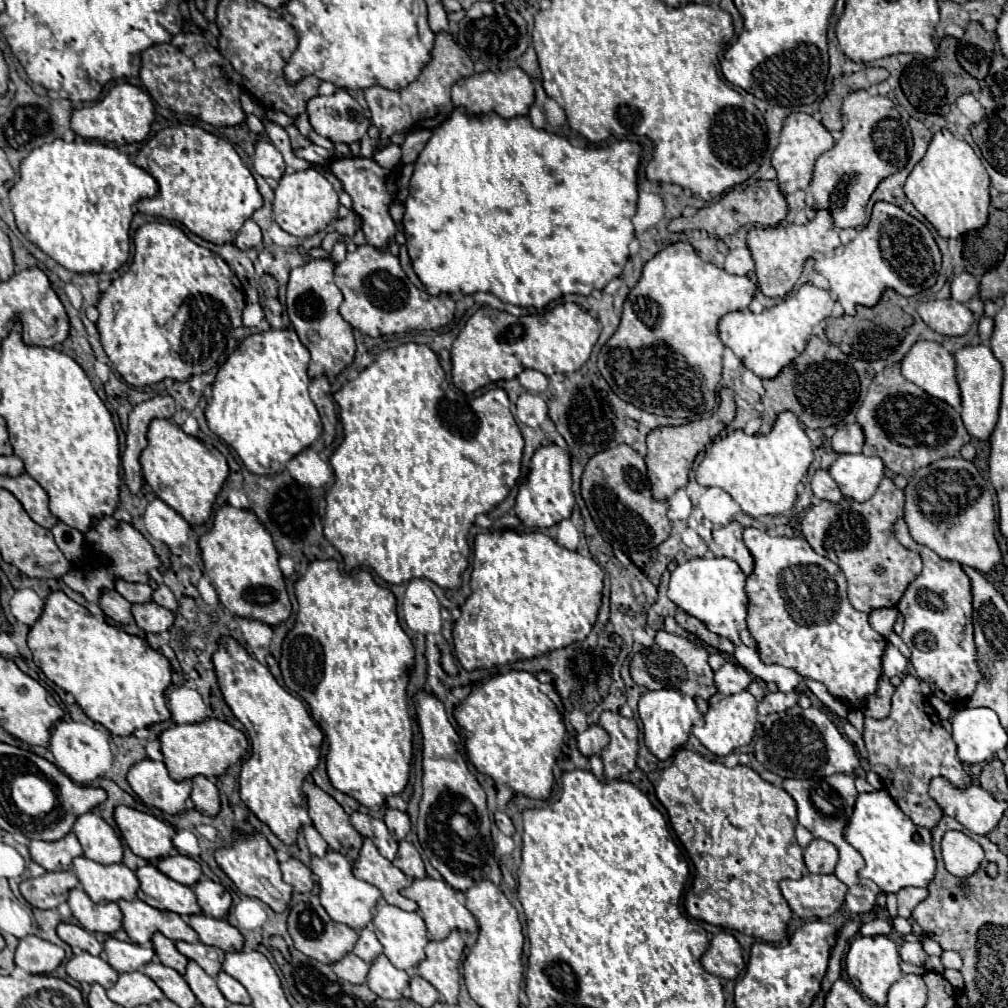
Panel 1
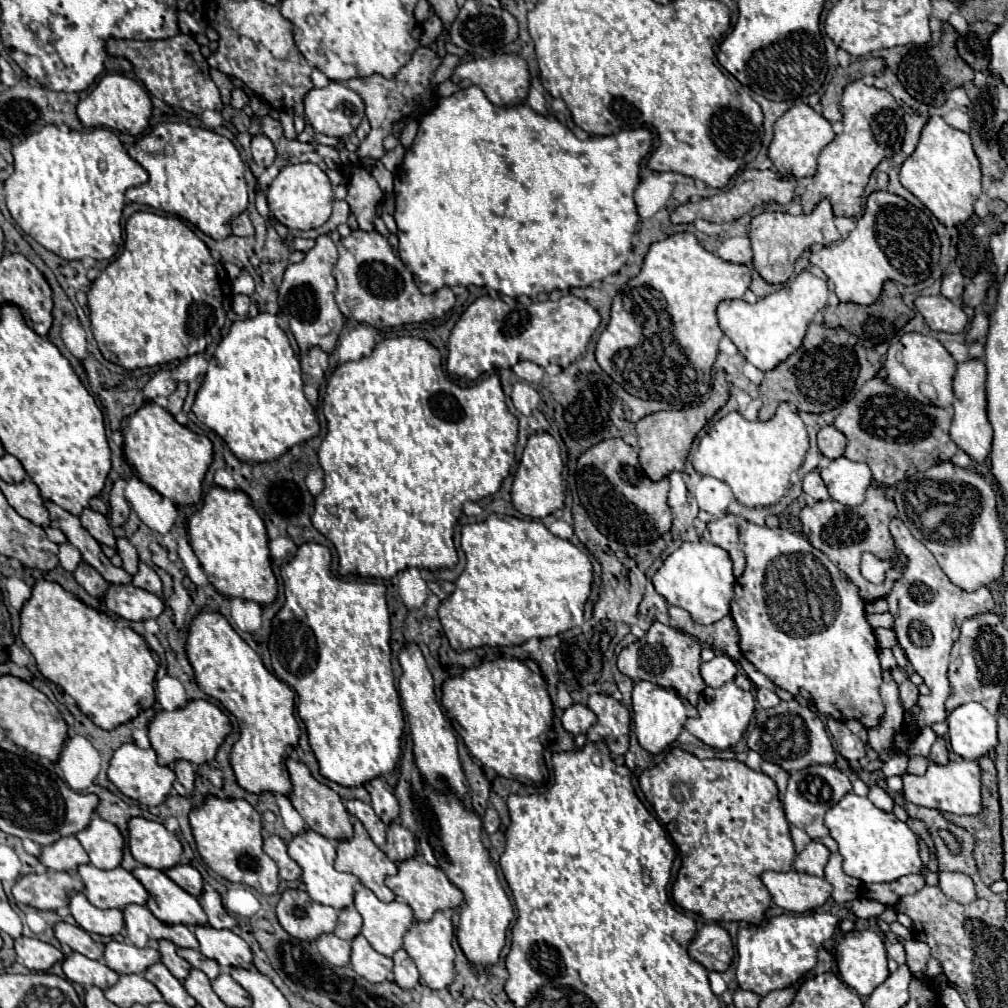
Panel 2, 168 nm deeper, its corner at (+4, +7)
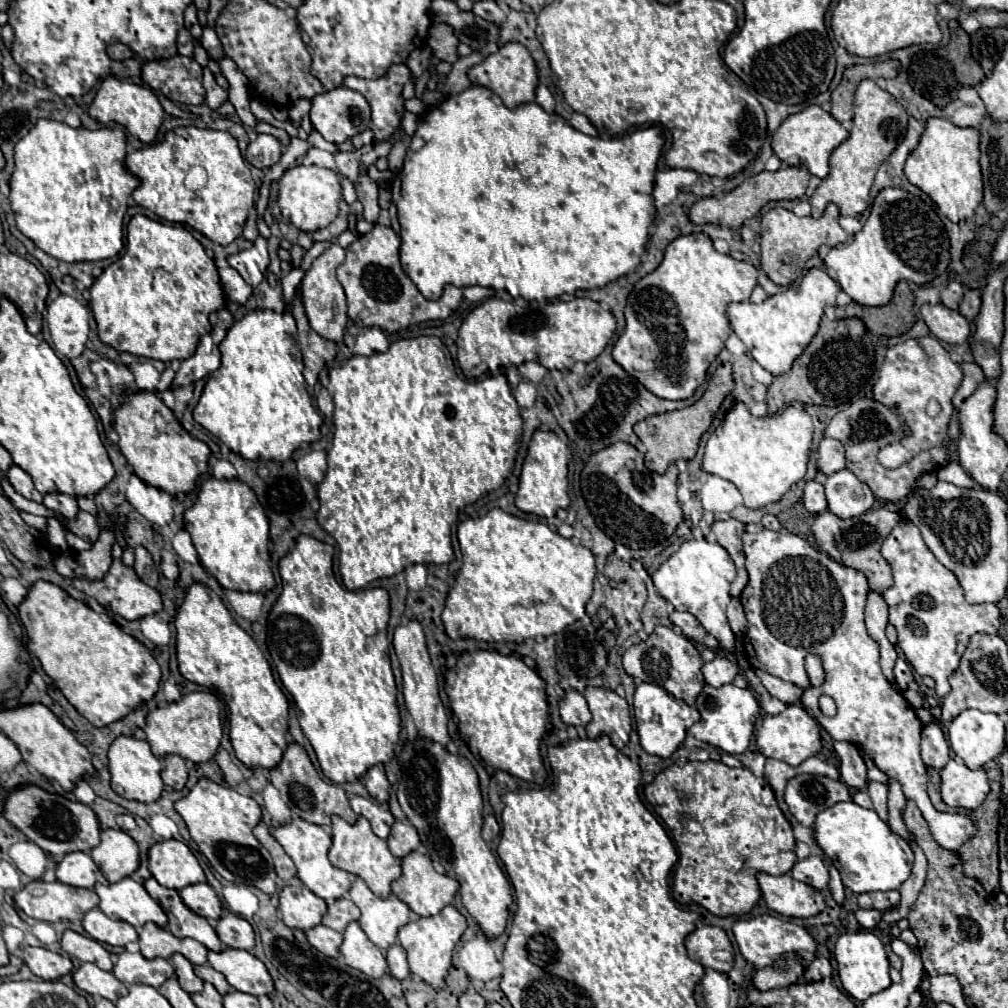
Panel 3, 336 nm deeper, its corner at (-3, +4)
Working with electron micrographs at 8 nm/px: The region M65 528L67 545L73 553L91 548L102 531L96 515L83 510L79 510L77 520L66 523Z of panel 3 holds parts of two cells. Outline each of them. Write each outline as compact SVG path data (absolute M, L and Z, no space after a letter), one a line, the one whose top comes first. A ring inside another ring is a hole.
M79 510L77 520L66 523L65 528L77 537L92 544L99 539L100 531L102 531L96 515L83 510Z
M67 530L66 532L67 545L73 551L73 553L91 548L92 543L89 543L84 539L77 537L77 535L74 535L74 533L71 533L71 531Z

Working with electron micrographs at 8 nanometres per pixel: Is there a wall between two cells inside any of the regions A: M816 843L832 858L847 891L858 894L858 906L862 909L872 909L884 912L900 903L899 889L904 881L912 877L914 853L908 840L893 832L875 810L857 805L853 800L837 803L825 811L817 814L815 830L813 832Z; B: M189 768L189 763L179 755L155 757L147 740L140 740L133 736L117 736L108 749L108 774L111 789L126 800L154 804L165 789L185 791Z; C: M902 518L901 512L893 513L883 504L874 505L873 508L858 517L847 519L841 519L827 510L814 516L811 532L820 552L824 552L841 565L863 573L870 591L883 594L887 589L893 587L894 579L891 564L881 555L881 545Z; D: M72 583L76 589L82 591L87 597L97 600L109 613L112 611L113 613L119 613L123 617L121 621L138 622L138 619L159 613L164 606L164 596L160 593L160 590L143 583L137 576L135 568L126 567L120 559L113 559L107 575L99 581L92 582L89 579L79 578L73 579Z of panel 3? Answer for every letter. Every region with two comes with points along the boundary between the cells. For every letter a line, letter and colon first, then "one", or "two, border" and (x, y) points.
A: two, border (898, 890), (866, 890), (858, 894)
B: two, border (162, 758), (164, 767), (160, 772), (160, 776), (167, 788)
C: one
D: one

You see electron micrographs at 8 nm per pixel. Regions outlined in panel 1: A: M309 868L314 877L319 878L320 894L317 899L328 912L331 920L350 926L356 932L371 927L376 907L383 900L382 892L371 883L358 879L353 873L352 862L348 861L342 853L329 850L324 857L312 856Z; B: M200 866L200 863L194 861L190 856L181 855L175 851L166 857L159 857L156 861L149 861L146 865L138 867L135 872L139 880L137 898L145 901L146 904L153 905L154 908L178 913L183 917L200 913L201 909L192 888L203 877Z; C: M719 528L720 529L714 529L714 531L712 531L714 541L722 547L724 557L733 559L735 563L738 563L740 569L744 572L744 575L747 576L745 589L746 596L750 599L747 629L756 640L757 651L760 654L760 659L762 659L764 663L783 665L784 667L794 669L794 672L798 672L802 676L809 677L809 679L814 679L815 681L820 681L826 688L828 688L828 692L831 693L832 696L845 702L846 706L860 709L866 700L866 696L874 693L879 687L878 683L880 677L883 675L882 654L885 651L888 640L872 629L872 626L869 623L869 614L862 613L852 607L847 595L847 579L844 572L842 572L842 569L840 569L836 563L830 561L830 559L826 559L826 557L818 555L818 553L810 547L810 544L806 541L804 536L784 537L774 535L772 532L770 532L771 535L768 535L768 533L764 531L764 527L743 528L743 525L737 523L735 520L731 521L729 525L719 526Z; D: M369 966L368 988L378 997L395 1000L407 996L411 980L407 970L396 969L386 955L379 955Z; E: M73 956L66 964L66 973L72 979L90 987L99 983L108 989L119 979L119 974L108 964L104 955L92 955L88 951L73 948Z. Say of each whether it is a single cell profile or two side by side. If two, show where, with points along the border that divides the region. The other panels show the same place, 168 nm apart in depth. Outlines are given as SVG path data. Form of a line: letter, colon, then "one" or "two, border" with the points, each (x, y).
A: one
B: two, border (154, 861), (155, 866), (161, 872), (191, 887)
C: two, border (743, 528), (742, 540), (753, 558), (753, 568), (747, 576)
D: one
E: one

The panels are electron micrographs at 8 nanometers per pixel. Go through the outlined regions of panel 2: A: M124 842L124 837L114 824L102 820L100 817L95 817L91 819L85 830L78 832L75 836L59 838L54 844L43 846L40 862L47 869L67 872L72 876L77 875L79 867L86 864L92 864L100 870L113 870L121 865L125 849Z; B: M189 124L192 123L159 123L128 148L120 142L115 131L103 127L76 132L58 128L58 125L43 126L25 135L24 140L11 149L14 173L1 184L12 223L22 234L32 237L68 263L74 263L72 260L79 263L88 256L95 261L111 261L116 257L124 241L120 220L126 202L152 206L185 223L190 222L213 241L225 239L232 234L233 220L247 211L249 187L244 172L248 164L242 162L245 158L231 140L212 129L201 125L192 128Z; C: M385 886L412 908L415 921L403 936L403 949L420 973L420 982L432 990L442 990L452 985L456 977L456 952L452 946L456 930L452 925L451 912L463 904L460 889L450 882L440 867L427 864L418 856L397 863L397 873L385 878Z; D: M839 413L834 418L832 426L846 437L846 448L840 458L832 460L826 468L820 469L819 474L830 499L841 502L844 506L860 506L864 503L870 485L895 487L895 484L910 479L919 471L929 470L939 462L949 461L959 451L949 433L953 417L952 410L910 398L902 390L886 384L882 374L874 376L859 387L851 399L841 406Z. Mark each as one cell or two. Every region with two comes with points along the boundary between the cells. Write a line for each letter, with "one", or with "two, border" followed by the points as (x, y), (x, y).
A: two, border (75, 836), (87, 855), (89, 863)
B: two, border (127, 148), (127, 153), (147, 173), (147, 180), (133, 185), (124, 195), (126, 201)
C: two, border (450, 912), (438, 909), (426, 921), (415, 921)
D: two, border (843, 454), (851, 461), (864, 462), (869, 467), (873, 484)

